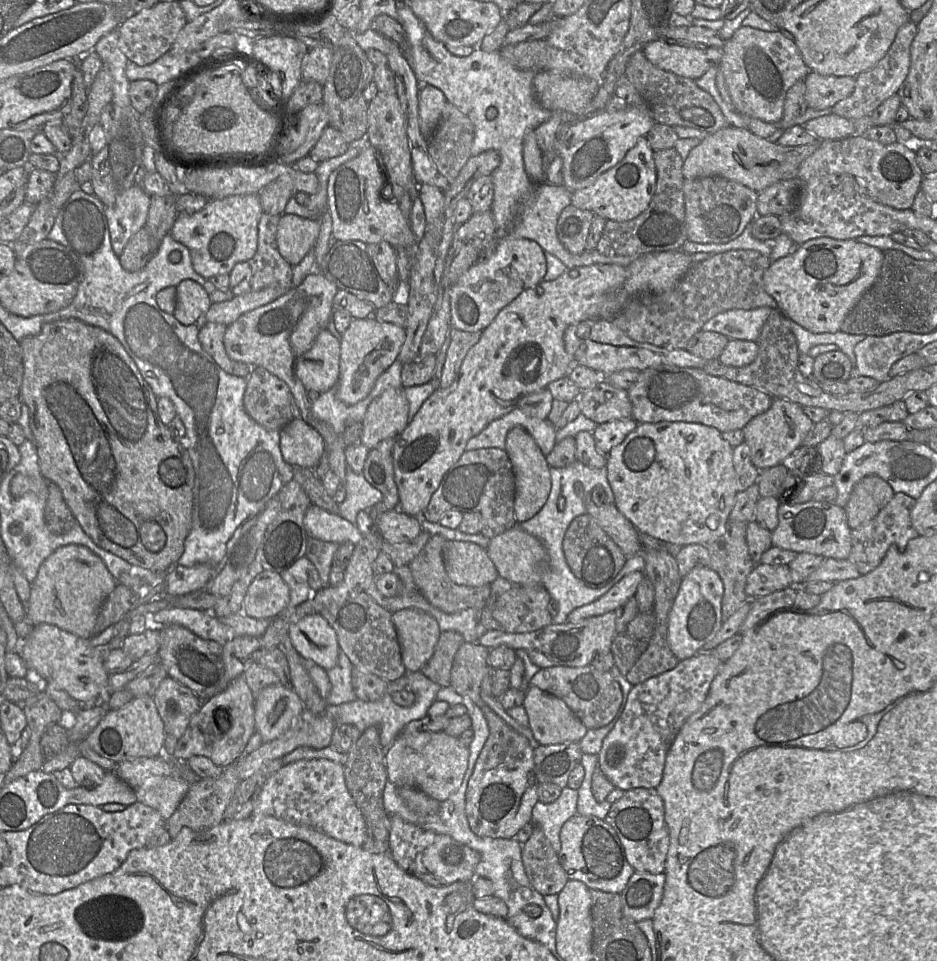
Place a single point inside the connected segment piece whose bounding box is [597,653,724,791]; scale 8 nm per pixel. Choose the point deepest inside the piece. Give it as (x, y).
(632, 755)

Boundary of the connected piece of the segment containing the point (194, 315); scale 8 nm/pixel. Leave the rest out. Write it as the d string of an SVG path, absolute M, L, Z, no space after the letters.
M186 279L176 286L176 307L174 317L183 325L197 323L209 310L212 302L202 285Z

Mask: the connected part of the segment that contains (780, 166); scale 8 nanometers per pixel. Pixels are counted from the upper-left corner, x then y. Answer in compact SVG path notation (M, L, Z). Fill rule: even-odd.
M726 126L708 134L684 160L682 173L685 180L704 177L722 177L740 183L755 192L797 176L801 163L812 155L822 140L801 146L782 146L754 135L750 130Z

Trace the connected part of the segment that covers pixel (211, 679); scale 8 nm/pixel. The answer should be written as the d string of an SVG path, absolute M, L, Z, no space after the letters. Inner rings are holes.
M169 624L161 628L159 663L171 678L191 689L202 701L219 694L229 685L222 652L223 645L203 639L181 625Z

